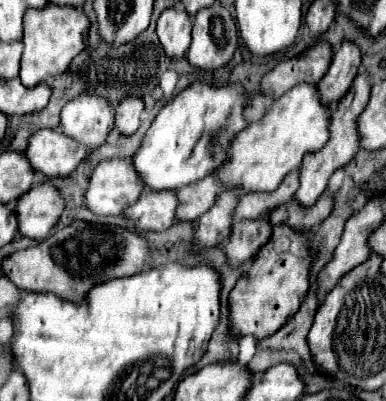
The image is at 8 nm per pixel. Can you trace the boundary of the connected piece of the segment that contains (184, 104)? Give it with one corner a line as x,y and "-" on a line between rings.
194,82
174,100
170,100
152,126
148,128
142,146
134,154
132,162
142,176
146,188
152,190
178,190
206,174
214,172
224,160
228,160
228,148
242,128
248,126
244,118
246,92
240,82
216,86
208,82

